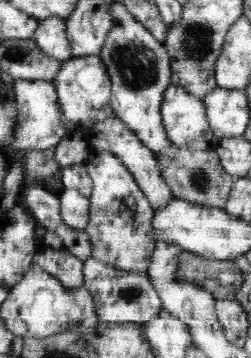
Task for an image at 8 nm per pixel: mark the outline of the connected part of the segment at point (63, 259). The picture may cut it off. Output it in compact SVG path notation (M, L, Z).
M44 245L33 257L32 264L38 264L45 272L58 277L66 289L75 289L85 284L82 261L66 248L56 250Z

